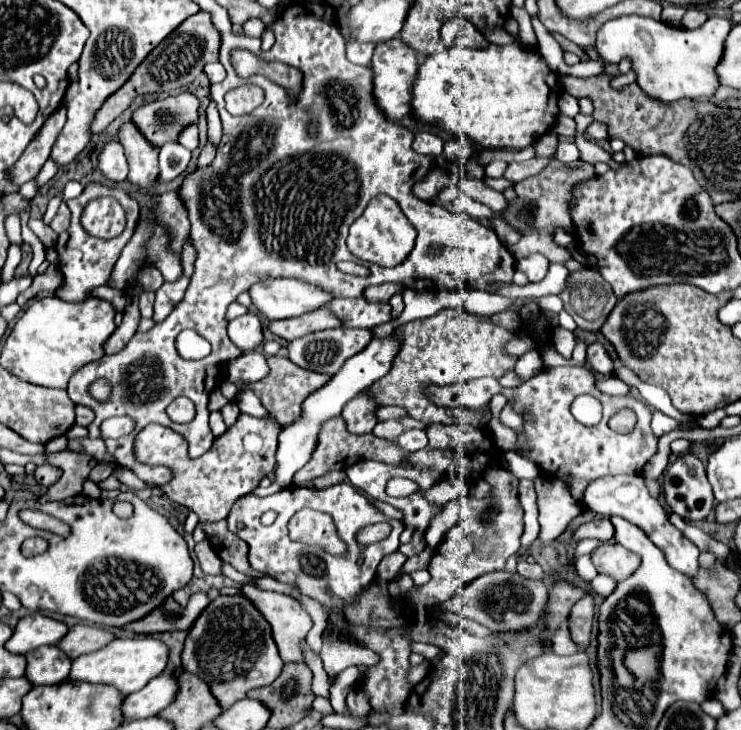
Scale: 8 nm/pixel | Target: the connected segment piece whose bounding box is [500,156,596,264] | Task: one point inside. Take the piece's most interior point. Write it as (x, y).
(541, 205)

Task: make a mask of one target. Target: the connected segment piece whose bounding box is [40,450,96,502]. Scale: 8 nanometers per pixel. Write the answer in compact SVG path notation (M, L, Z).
M56 452L48 458L50 464L64 470L62 478L52 484L44 496L40 496L40 502L56 502L70 496L80 494L84 480L88 478L90 470L96 466L96 458L84 452Z

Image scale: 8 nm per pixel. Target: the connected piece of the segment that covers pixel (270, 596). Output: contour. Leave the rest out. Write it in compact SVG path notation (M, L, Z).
M244 584L238 594L244 594L244 598L248 598L250 602L256 602L256 610L260 610L260 614L264 614L264 618L268 618L268 624L272 626L272 638L278 646L282 662L284 664L302 664L304 662L304 650L302 650L300 642L306 638L308 630L312 628L310 616L306 614L302 604L298 600L294 600L292 596L260 590L260 588L250 586L250 584Z

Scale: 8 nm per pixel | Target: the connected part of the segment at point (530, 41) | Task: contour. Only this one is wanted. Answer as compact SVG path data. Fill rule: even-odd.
M512 6L512 18L518 20L520 24L520 34L518 34L518 42L524 46L524 48L530 48L530 50L536 50L538 46L538 40L536 40L536 34L534 34L534 28L532 28L532 22L530 22L530 16L526 10L522 8L516 8Z

